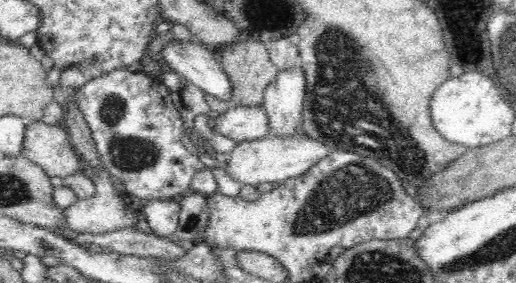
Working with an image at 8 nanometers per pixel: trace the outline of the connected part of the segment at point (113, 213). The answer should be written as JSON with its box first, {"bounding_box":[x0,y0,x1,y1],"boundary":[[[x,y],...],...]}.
{"bounding_box":[64,167,146,236],"boundary":[[[105,167],[86,169],[84,174],[96,185],[96,192],[89,199],[77,200],[77,203],[64,208],[64,225],[70,229],[71,236],[78,233],[89,232],[92,234],[104,234],[116,229],[144,229],[146,230],[143,216],[138,211],[133,211],[123,201],[120,193],[111,182],[111,175]]]}

